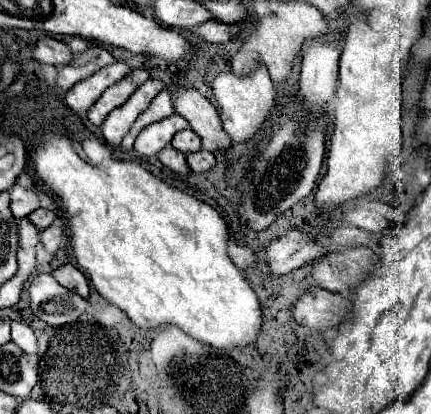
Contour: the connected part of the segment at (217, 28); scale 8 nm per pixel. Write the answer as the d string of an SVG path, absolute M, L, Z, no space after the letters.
M215 19L203 23L201 27L195 29L195 33L199 35L199 39L209 41L209 43L227 43L235 37L239 37L241 27L239 25L227 25L227 23L219 23Z

